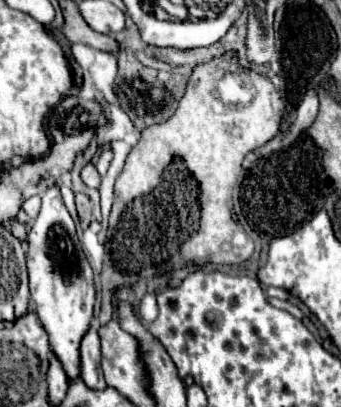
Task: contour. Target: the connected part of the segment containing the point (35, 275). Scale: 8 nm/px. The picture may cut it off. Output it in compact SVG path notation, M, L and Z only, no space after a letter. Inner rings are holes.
M52 185L42 195L40 213L28 233L28 273L30 293L40 323L44 325L54 355L60 359L68 379L80 375L80 339L90 327L94 311L92 269L76 237L74 221L62 201L60 189Z

